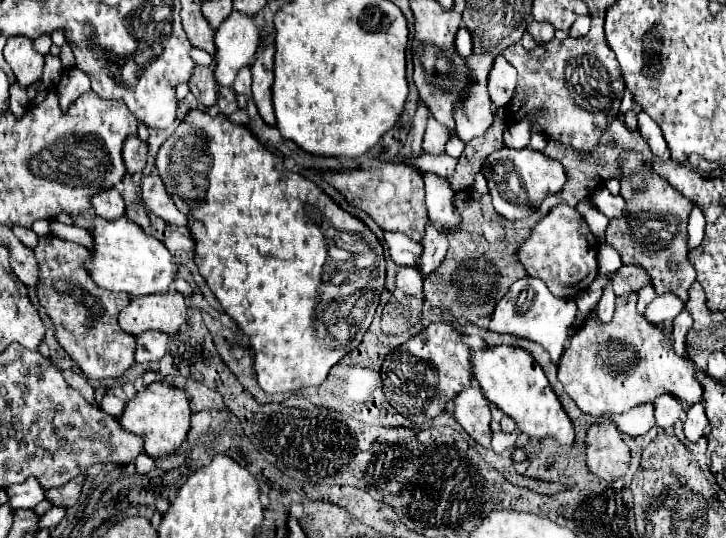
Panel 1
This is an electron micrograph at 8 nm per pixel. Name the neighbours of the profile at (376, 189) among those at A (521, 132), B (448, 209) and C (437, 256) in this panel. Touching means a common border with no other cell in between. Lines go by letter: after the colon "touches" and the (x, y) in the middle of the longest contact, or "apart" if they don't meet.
A: apart
B: touches (425, 195)
C: touches (424, 229)

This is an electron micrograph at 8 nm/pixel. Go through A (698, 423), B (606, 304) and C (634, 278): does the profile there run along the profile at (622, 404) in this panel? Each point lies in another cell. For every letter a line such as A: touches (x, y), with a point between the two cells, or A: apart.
A: touches (694, 403)
B: touches (612, 315)
C: touches (627, 293)

